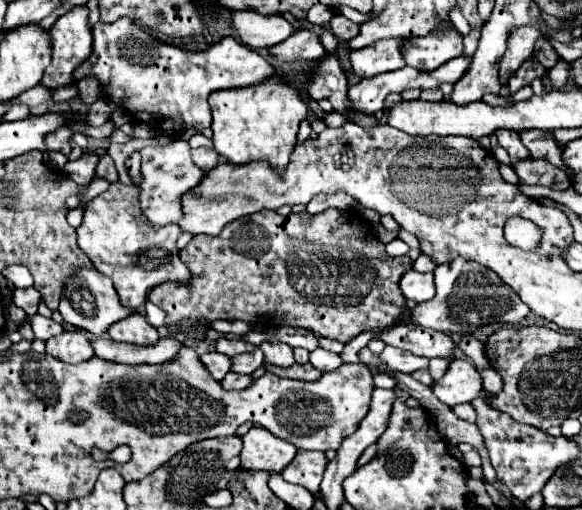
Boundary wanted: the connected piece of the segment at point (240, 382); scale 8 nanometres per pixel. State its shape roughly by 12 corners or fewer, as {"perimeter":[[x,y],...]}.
{"perimeter":[[228,373],[222,387],[246,389],[254,381],[252,375]]}

